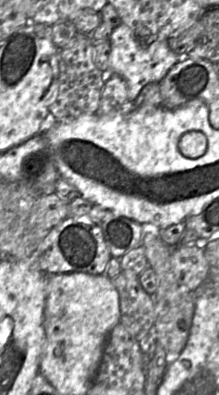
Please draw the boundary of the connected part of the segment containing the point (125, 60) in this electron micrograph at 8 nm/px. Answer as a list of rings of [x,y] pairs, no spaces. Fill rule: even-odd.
[[[124,23],[113,28],[110,43],[108,73],[116,73],[125,79],[128,102],[134,102],[145,85],[160,83],[170,68],[181,58],[170,49],[167,40],[155,41],[148,46],[141,45],[132,30]]]

